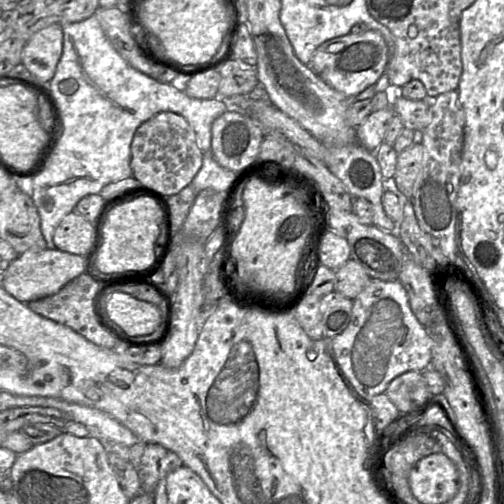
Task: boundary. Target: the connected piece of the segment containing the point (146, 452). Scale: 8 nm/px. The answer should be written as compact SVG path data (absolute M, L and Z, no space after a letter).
M145 443L138 466L141 492L154 494L160 480L182 466L183 461L173 451L157 443Z

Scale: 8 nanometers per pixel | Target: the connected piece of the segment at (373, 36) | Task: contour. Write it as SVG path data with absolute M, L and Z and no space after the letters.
M375 30L363 34L349 33L322 43L314 52L310 66L328 85L344 94L354 97L369 86L373 86L386 72L389 48L383 36Z

